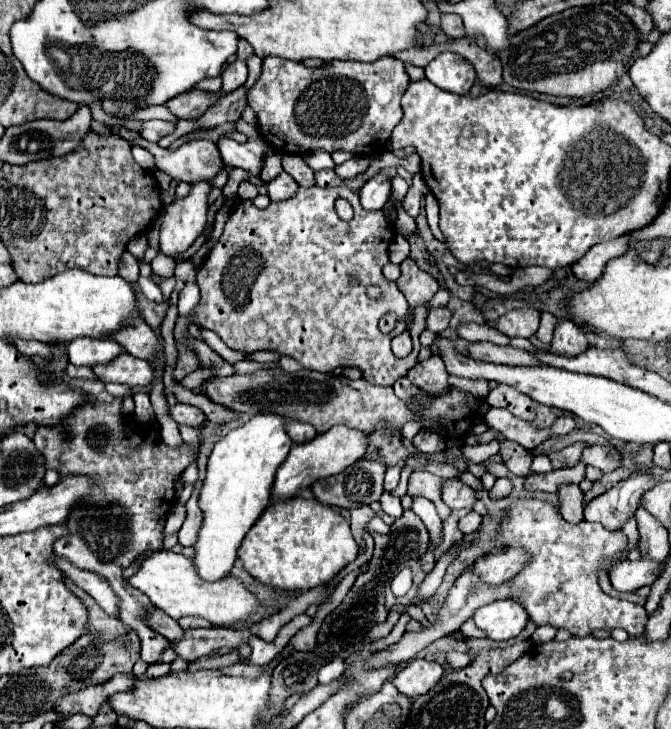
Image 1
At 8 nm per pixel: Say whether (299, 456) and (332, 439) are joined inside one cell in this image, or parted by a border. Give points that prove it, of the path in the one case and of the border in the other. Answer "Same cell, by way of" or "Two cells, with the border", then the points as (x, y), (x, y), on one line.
Same cell, by way of (315, 450)

